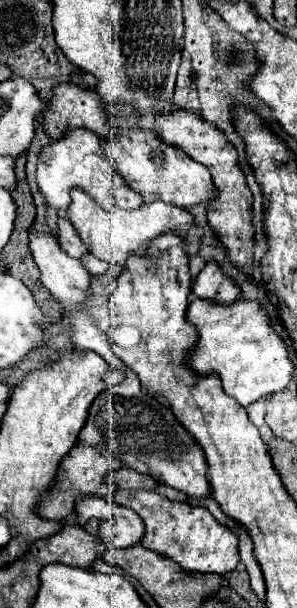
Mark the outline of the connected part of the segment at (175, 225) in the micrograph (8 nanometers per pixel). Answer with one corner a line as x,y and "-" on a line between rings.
72,190
68,220
88,244
90,254
104,260
108,266
124,266
130,256
146,258
146,246
166,232
174,232
182,242
186,242
190,238
190,230
194,228
194,216
180,206
158,200
152,204
142,204
136,210
124,210
118,206
112,210
102,210
86,192
80,190

